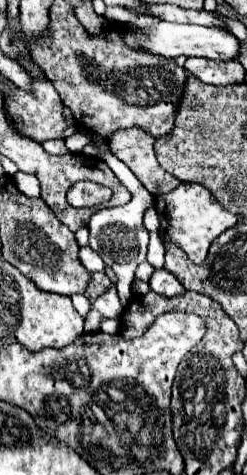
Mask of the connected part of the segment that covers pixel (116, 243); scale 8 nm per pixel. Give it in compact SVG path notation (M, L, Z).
M100 151L98 157L118 175L118 179L122 181L122 185L132 193L132 201L122 205L122 207L106 207L106 209L98 209L90 221L88 221L88 231L90 231L90 241L88 245L102 257L102 261L114 269L114 273L118 275L118 285L116 285L116 291L118 291L118 297L120 297L120 303L124 307L128 307L130 299L132 299L132 293L130 293L130 283L134 281L134 271L140 263L146 261L146 251L148 251L148 229L144 227L142 223L142 213L154 205L154 197L148 195L148 191L144 189L144 185L136 179L136 175L132 175L132 171L122 163L118 161L112 153L108 151Z

